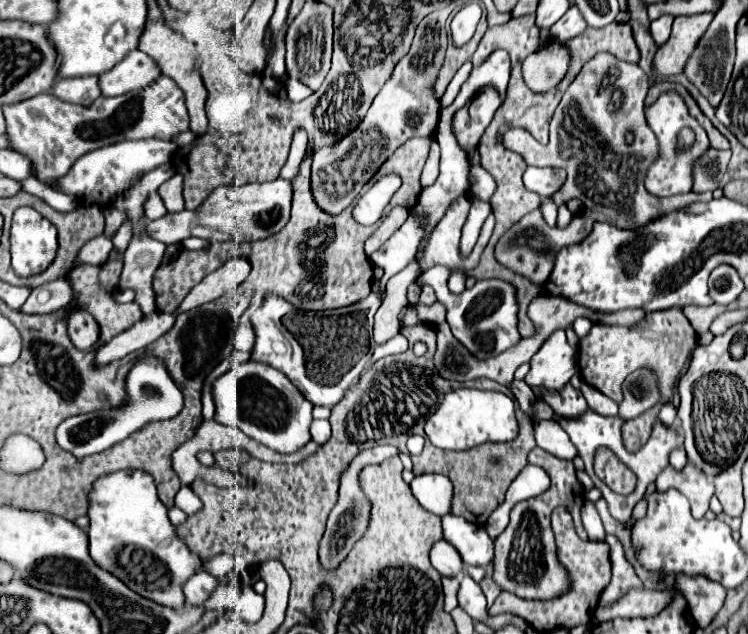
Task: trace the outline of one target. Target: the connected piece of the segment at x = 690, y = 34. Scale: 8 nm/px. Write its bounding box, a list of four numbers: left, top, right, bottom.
[652,13,714,77]

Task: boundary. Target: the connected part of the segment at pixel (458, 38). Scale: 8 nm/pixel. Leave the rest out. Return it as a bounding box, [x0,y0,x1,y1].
[450,3,482,47]

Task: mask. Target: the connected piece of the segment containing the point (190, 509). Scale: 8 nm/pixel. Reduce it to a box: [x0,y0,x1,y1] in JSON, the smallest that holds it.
[176,487,202,515]

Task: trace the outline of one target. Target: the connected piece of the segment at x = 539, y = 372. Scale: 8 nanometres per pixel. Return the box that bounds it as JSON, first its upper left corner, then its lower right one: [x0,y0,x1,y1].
[524,333,578,401]

